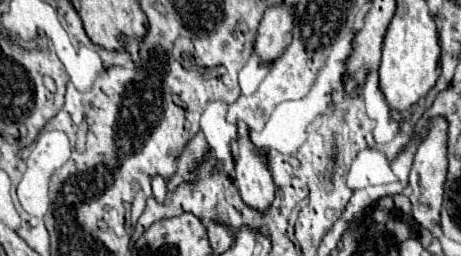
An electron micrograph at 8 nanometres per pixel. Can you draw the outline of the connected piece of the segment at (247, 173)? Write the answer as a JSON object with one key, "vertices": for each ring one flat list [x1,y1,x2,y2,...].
{"vertices":[[248,137,236,139,234,163,236,163,236,185,242,201,264,215,274,201,274,181]]}

